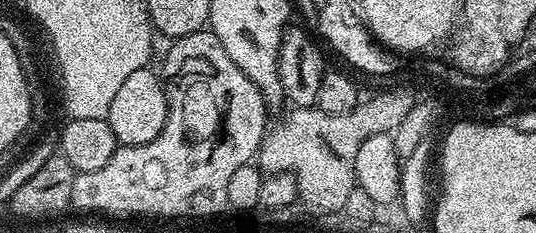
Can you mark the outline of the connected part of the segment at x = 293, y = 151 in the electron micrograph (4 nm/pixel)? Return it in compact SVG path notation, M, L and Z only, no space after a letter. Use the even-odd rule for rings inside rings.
M391 88L388 92L379 92L376 96L369 97L368 100L366 97L349 114L325 114L316 107L292 107L291 113L276 128L274 125L264 135L257 153L257 164L260 164L264 168L262 171L267 174L272 172L287 173L295 181L299 191L299 200L302 203L312 204L313 207L320 208L323 212L336 211L338 213L348 201L349 192L357 186L355 163L357 162L357 150L361 150L361 142L365 142L365 138L373 138L373 134L393 133L416 101L416 94L411 93L409 89Z

